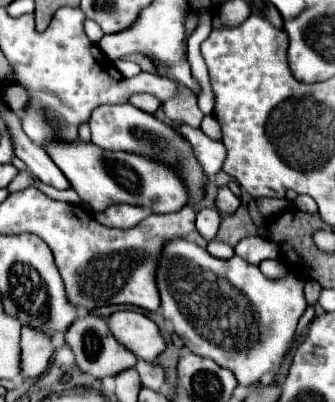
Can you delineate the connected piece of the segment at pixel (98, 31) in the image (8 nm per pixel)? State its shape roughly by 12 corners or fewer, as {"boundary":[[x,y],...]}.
{"boundary":[[86,19],[84,31],[93,43],[103,37],[102,29],[92,20]]}

